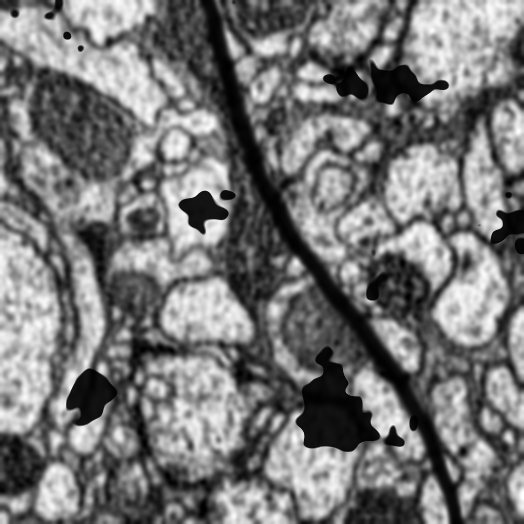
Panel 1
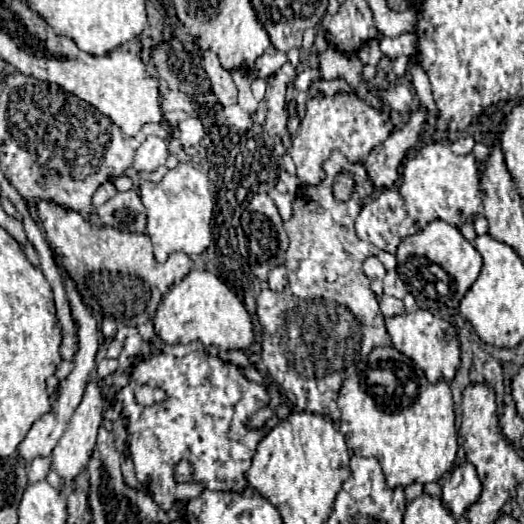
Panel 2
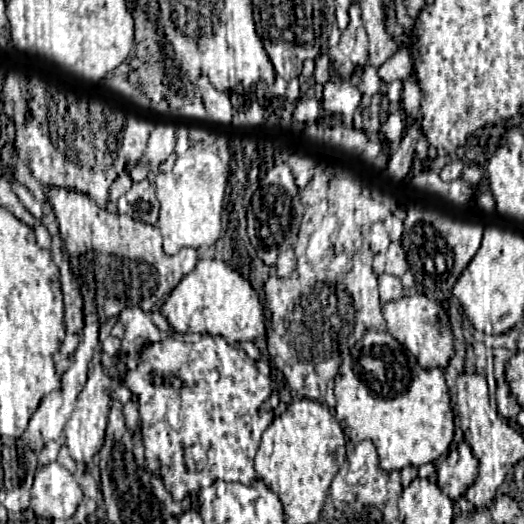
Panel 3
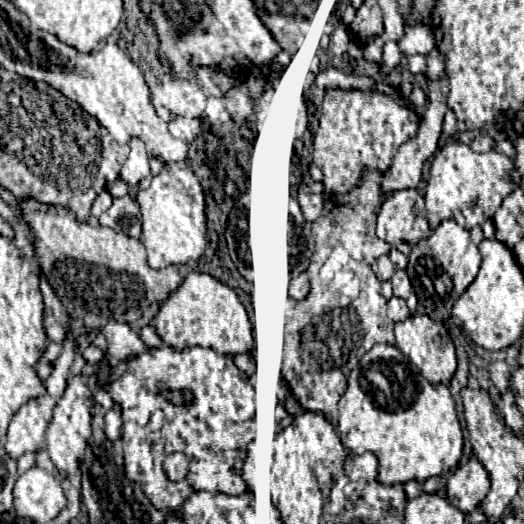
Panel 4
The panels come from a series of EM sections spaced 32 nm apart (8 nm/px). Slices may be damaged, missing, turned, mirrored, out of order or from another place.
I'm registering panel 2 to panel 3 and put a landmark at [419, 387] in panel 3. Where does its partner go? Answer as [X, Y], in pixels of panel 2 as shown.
[425, 403]

